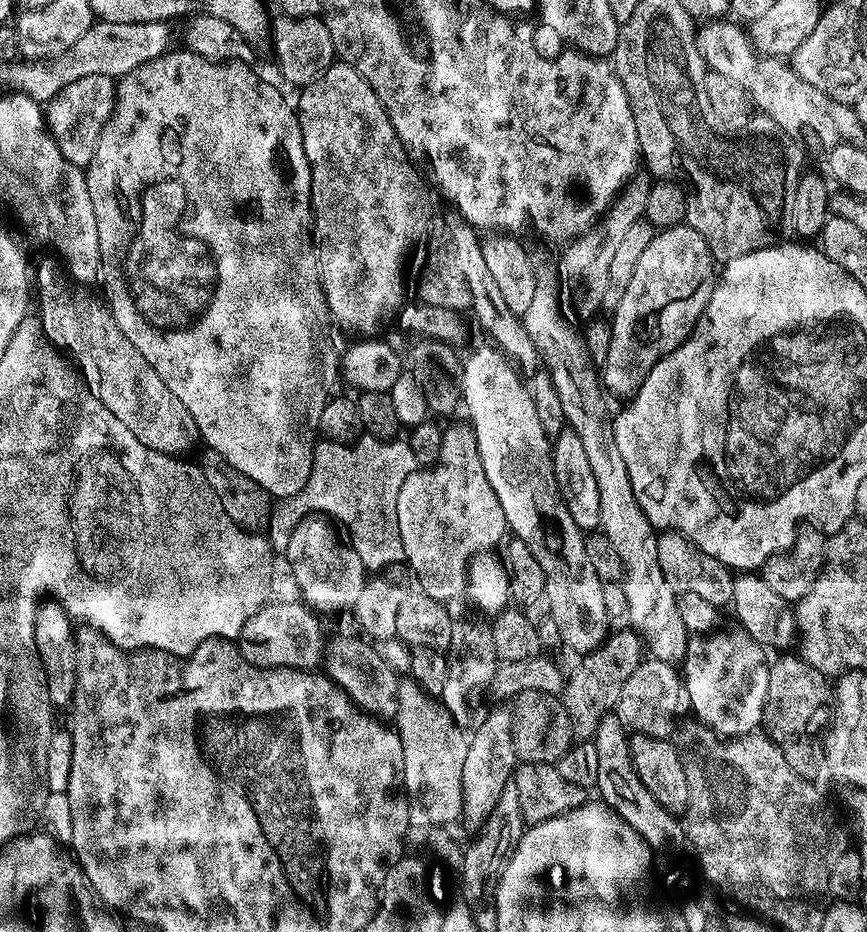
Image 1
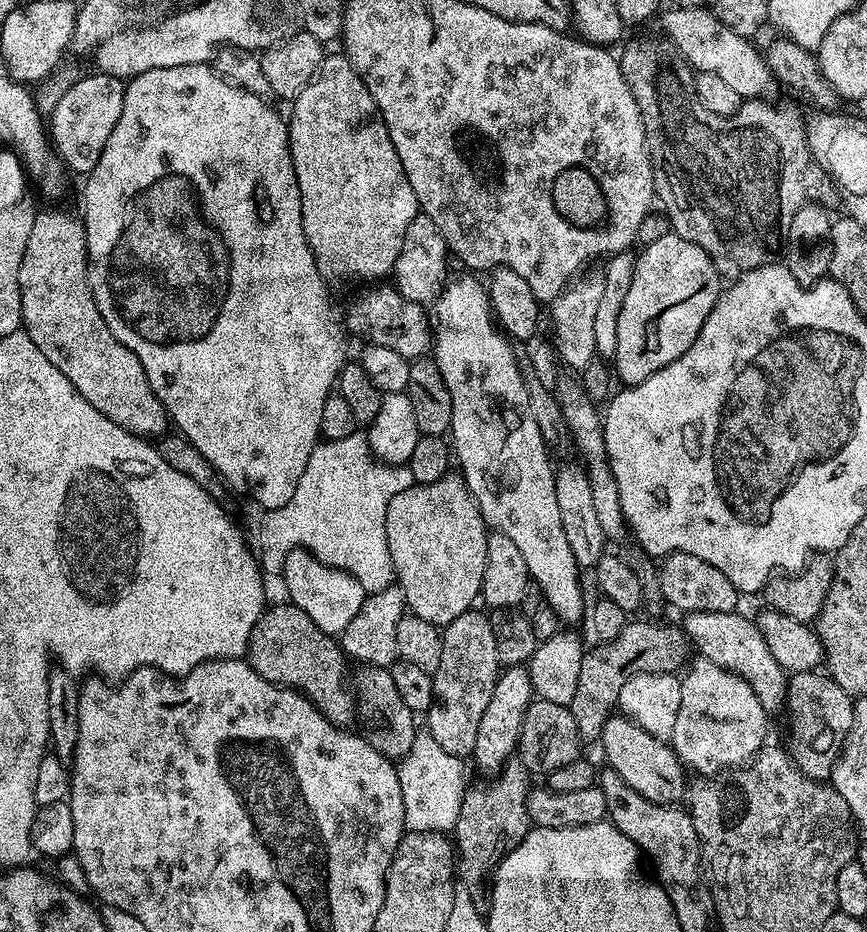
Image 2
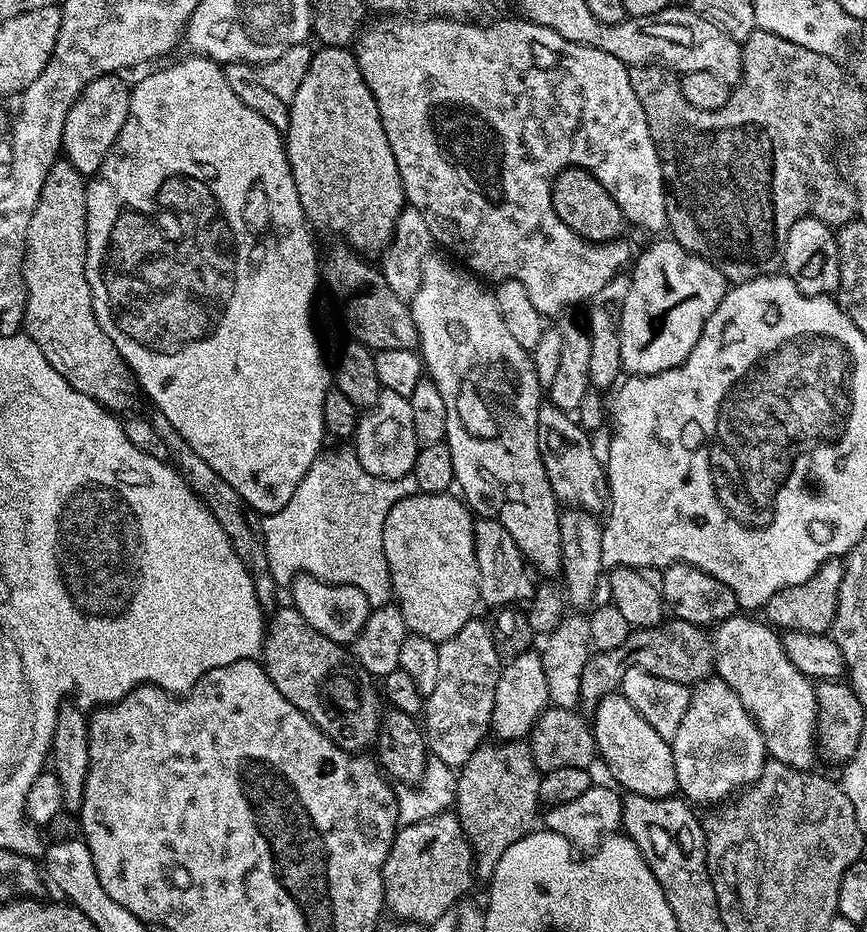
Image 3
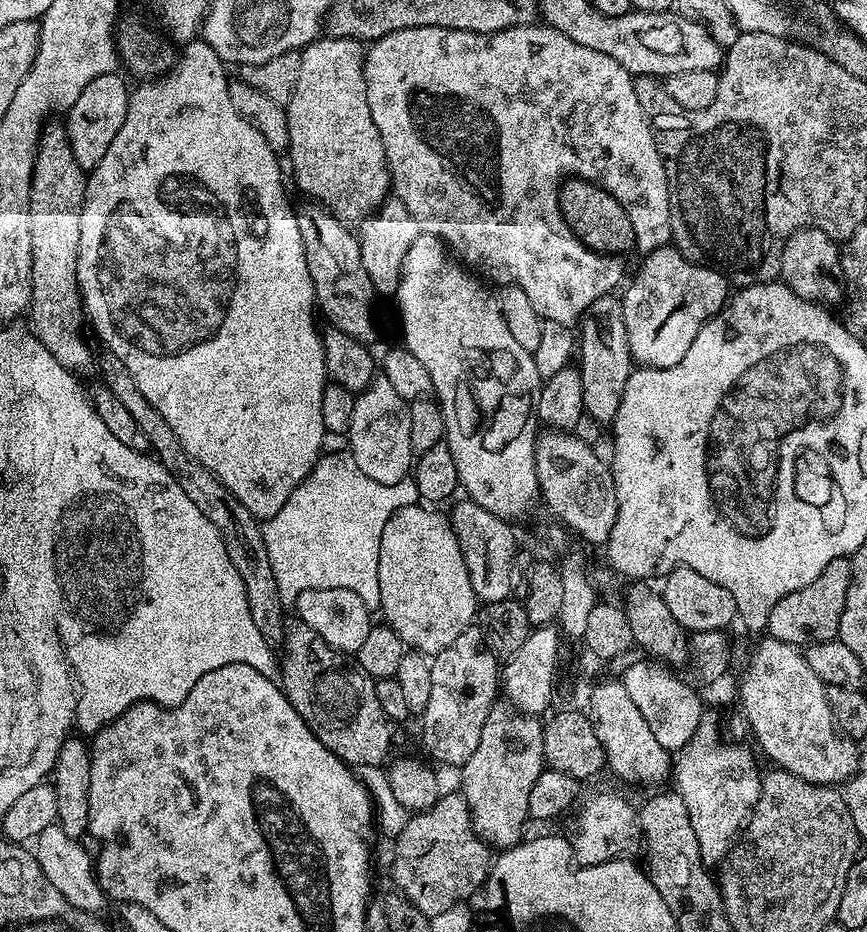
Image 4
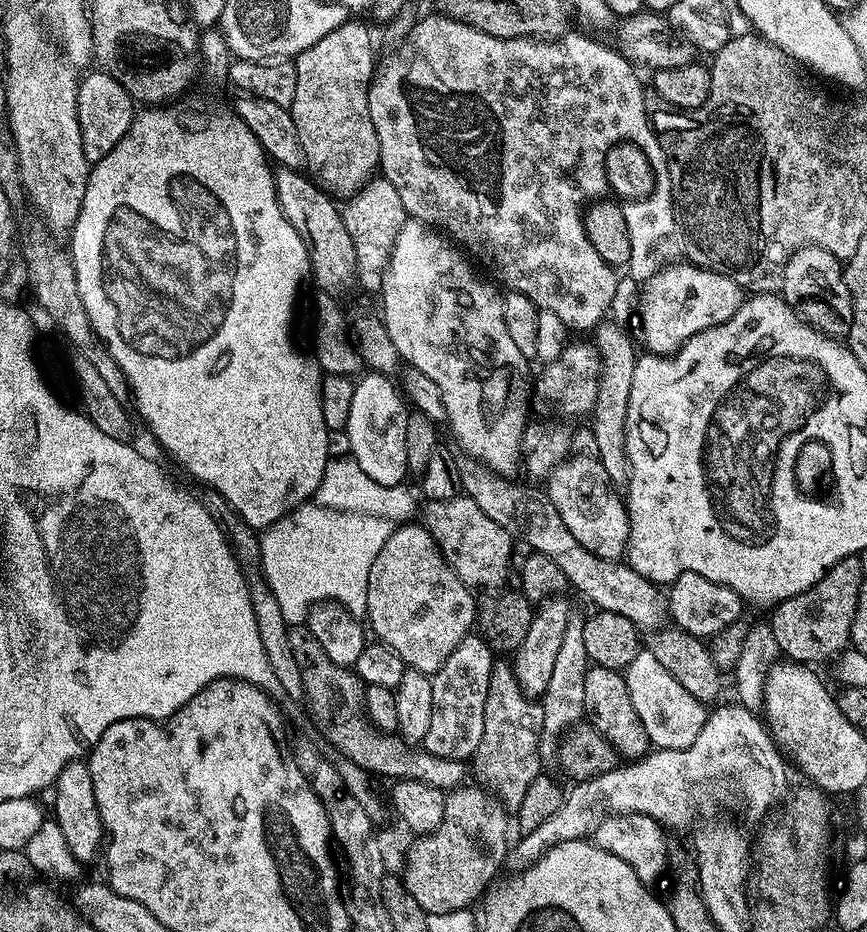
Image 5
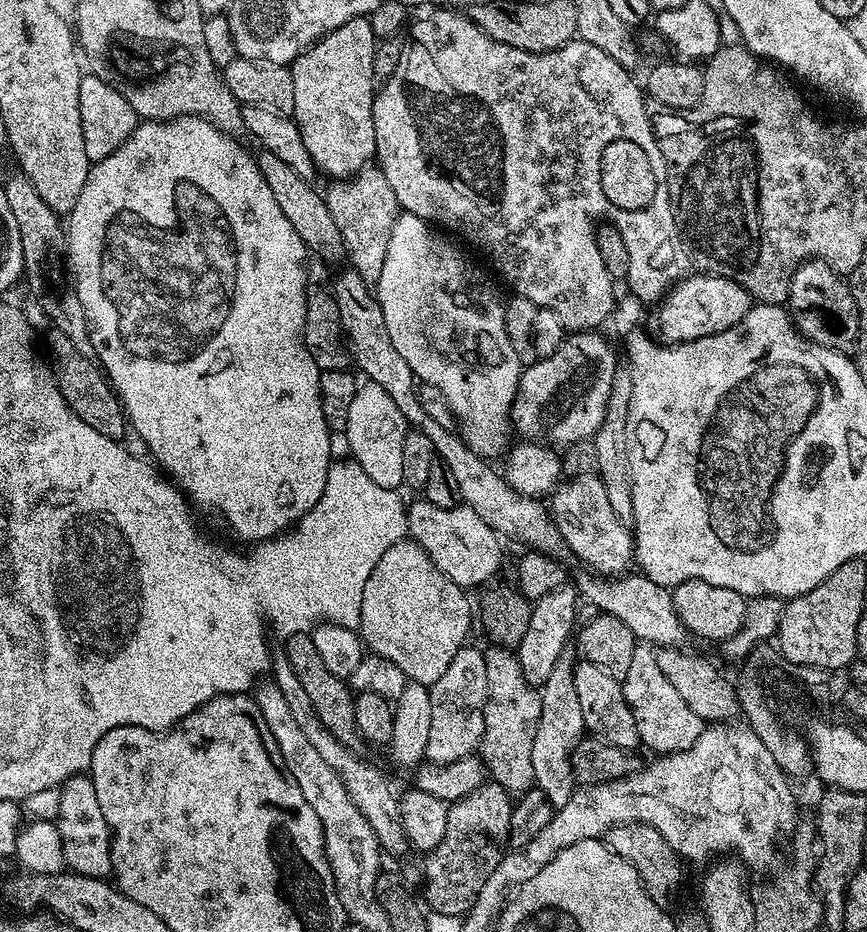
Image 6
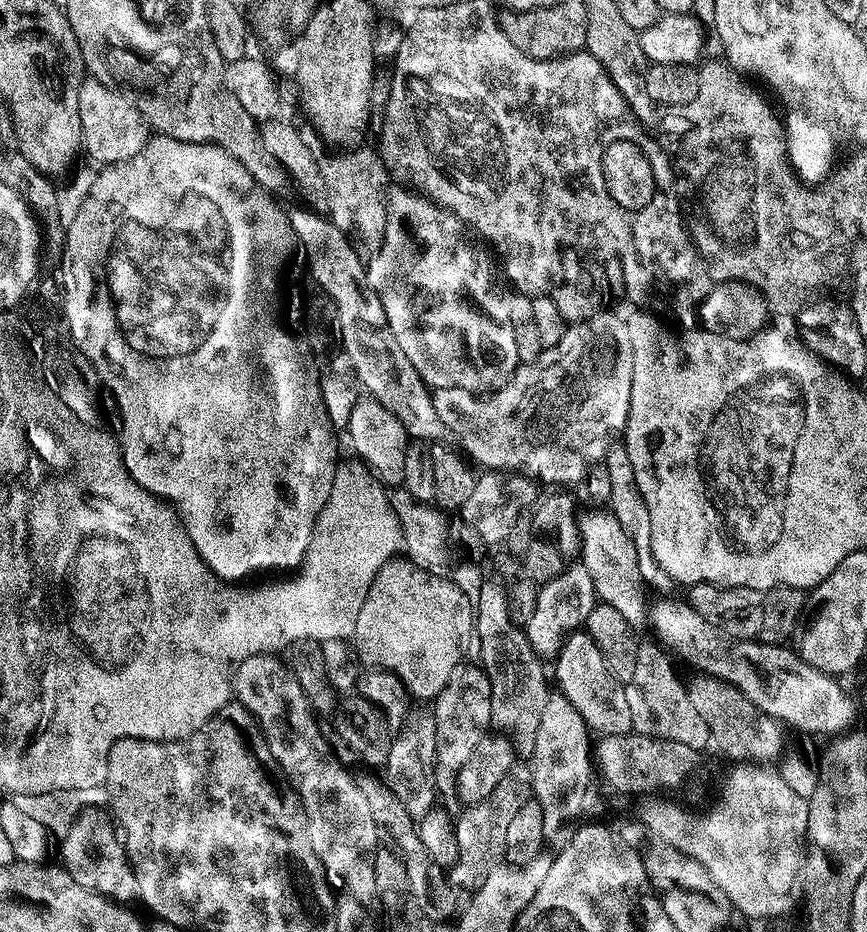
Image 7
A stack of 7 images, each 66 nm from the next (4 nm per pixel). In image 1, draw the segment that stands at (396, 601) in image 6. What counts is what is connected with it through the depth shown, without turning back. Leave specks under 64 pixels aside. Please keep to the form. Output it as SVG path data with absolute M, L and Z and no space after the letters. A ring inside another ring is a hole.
M467 423L452 424L449 428L443 429L440 438L440 449L438 450L438 458L433 464L427 466L417 467L415 472L404 479L402 482L402 490L398 490L398 494L394 498L394 531L398 537L398 548L402 553L402 560L404 558L407 571L416 575L419 591L423 592L425 596L430 597L432 600L441 602L449 602L455 596L463 597L465 595L465 584L467 582L466 565L473 554L479 553L481 550L491 549L491 544L499 538L500 535L505 535L506 525L504 516L500 513L500 508L496 504L496 495L490 490L490 486L484 481L484 472L480 469L480 459L476 457L476 445L472 439L472 429Z

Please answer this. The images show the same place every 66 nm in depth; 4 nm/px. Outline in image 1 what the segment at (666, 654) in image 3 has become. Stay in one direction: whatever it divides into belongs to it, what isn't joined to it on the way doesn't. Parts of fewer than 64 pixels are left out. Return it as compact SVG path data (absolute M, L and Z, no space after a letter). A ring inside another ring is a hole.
M625 628L611 633L602 645L590 653L585 653L572 672L569 671L562 691L562 711L571 735L580 738L583 732L595 733L600 718L611 713L616 707L616 699L622 682L630 676L644 659L644 644L635 629Z

